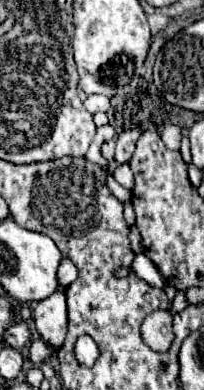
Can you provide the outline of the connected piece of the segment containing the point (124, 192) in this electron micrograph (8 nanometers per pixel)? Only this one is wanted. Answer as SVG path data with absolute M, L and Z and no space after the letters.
M110 173L107 177L107 186L119 201L123 203L131 201L132 192L119 185Z

